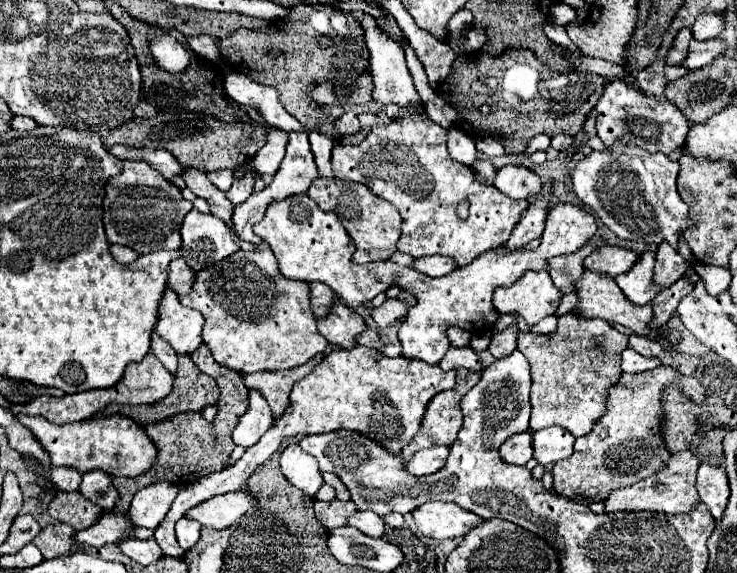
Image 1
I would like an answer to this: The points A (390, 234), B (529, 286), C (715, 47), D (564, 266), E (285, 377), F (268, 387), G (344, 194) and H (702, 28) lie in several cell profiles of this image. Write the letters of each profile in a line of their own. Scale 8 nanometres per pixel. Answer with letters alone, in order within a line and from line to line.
A G
B
C
D
E F
H

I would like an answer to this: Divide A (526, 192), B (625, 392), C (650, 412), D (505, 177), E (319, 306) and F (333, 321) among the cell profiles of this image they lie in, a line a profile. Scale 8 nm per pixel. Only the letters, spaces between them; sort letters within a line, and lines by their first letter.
A D
B C
E
F

